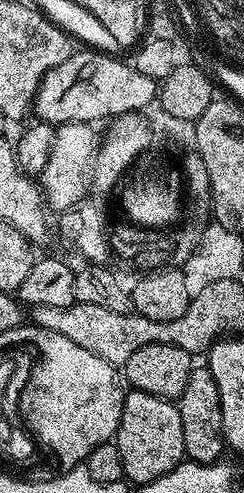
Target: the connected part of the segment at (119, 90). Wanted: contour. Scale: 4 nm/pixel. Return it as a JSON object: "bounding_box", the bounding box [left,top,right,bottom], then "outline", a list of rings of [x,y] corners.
{"bounding_box":[33,48,156,124],"outline":[[[90,48],[80,50],[80,54],[79,51],[72,53],[65,64],[59,64],[41,80],[33,103],[33,114],[38,121],[99,124],[102,118],[110,120],[121,114],[146,111],[146,106],[156,101],[156,79],[145,76],[145,72],[137,72],[130,61],[122,62],[122,57]]]}

